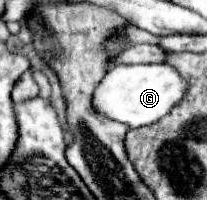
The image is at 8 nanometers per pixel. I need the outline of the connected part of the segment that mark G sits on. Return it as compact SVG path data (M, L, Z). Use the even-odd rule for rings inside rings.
M138 63L138 65L116 65L100 81L94 91L94 107L106 117L114 117L130 127L146 127L170 113L188 93L188 81L166 63Z

